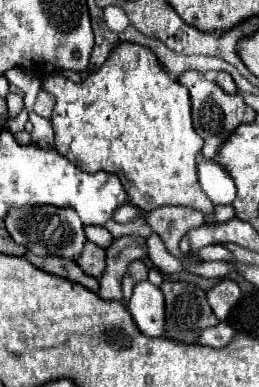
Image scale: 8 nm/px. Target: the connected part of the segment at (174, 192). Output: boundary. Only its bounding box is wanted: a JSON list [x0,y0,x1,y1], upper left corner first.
[42,43,212,213]

